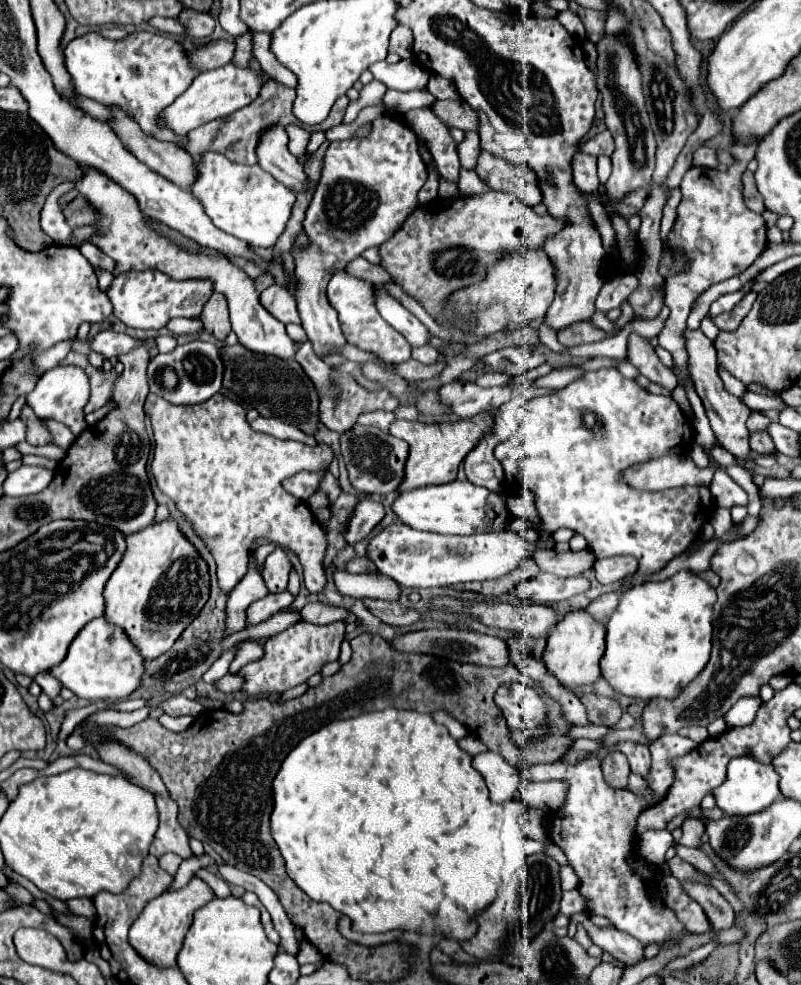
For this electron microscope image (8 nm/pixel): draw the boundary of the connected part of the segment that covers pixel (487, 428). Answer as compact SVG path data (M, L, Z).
M479 416L479 420L457 420L457 422L443 422L443 424L395 420L389 428L389 434L409 444L405 476L397 492L407 492L407 490L415 490L421 486L431 486L431 484L453 482L457 478L461 460L467 456L467 452L471 452L477 446L479 438L491 432L491 426L493 426L493 418L487 420L487 416Z

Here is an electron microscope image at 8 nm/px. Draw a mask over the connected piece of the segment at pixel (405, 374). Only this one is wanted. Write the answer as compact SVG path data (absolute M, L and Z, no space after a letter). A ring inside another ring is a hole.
M409 359L406 362L395 364L395 372L406 380L428 380L431 378L437 378L443 370L445 370L445 360L439 360L435 364L424 365L414 359Z

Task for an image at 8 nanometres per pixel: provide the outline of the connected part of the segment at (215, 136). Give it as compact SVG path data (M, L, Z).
M273 78L267 80L263 84L263 90L259 92L259 96L239 108L237 112L233 112L231 116L213 120L211 124L205 124L201 128L195 128L187 134L187 144L183 146L191 156L203 156L205 152L219 152L223 156L227 156L231 162L239 162L239 164L257 164L255 160L255 144L259 138L259 128L267 128L267 124L283 124L287 126L289 122L299 124L299 120L293 114L293 100L295 100L295 90L275 82Z

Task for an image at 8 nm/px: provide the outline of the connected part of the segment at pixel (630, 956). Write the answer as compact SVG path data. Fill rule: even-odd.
M575 914L575 916L571 916L571 920L577 924L583 924L589 930L593 944L607 950L621 964L635 966L645 960L645 954L643 954L645 946L637 938L629 936L627 932L617 930L617 928L597 928L591 924L587 914Z

